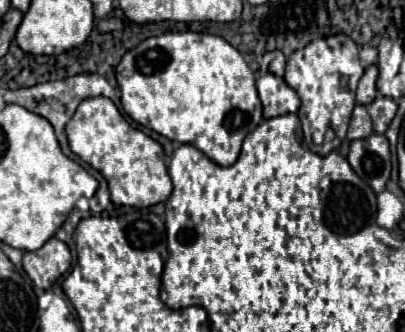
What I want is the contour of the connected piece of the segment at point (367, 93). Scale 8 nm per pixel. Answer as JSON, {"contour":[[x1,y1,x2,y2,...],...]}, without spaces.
{"contour":[[370,65,364,71,364,75,358,83,358,89,356,89,356,101,360,105,368,105,368,103,374,101,374,97,376,97,376,79,378,79,378,67]]}

